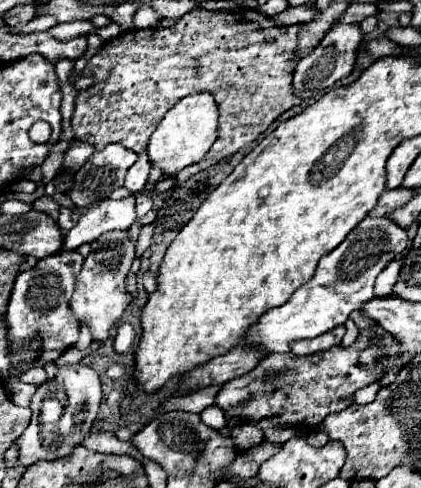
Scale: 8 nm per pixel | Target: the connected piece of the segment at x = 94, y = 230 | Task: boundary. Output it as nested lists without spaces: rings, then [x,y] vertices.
[[[135,197],[127,199],[105,199],[103,203],[89,207],[81,213],[81,219],[77,225],[65,235],[63,249],[77,249],[83,243],[95,241],[99,235],[113,231],[113,229],[129,229],[135,215]]]

